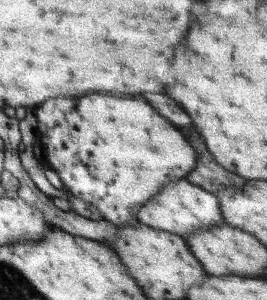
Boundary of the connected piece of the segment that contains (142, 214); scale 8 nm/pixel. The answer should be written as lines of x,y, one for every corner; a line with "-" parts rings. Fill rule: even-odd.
177,180
165,185
156,196
138,207
133,213
136,213
141,224
175,233
185,238
186,235
191,235
198,229
209,229
225,223
221,212
218,197
215,197
213,193
193,185
187,180

